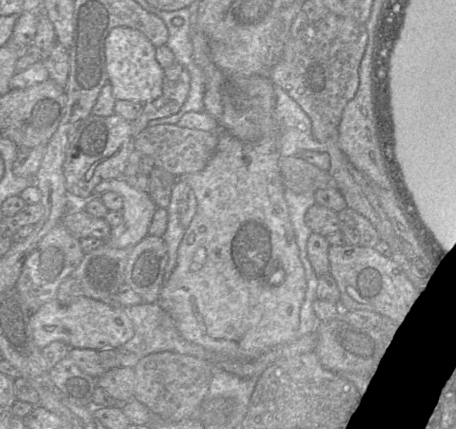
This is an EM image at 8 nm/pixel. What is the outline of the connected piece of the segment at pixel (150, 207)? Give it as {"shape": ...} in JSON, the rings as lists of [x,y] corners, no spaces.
{"shape":[[[125,177],[107,179],[94,189],[94,196],[106,191],[118,193],[123,199],[123,220],[112,228],[105,240],[117,249],[131,249],[148,235],[148,229],[157,206],[146,191],[131,187]]]}

